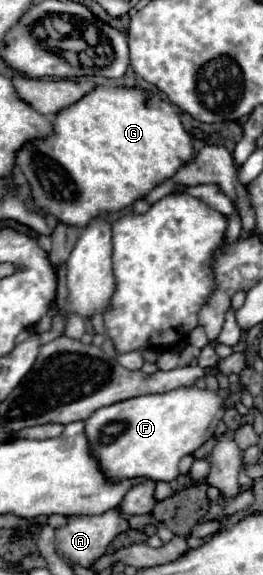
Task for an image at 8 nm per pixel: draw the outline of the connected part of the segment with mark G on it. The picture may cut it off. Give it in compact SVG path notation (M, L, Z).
M98 86L84 100L58 112L52 124L54 136L28 142L16 164L30 182L32 202L74 228L132 206L194 160L192 138L172 104L144 90Z

